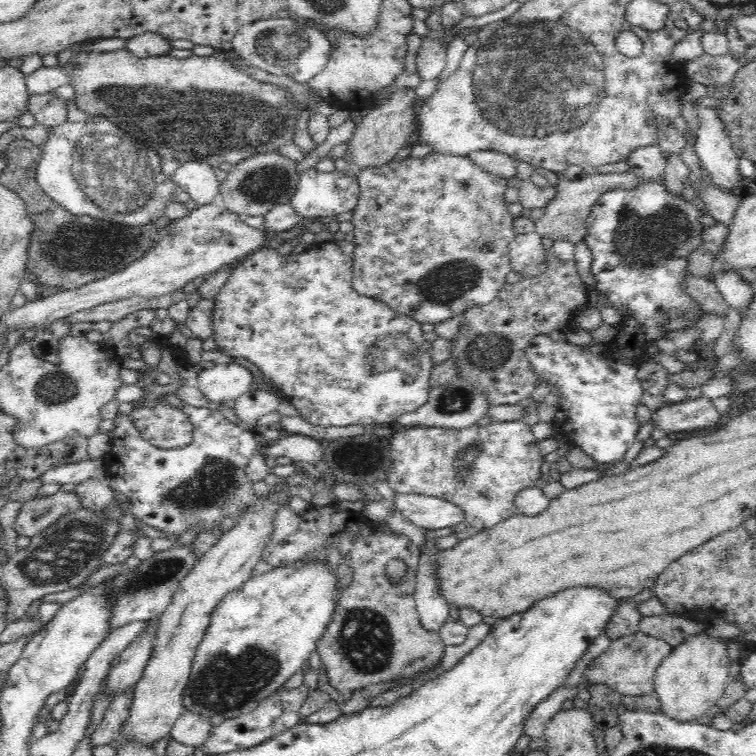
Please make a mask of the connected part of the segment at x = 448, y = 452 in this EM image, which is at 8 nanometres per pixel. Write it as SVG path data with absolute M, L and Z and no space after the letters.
M522 420L495 421L486 426L476 424L462 429L403 427L389 440L390 471L387 482L396 493L433 496L456 504L464 510L465 523L471 533L490 530L517 513L516 494L523 488L534 487L542 475L540 466L545 457L538 449L538 441L532 427Z

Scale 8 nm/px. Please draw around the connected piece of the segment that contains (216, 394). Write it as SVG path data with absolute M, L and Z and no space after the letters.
M234 362L209 369L198 367L197 381L202 394L212 402L229 402L248 392L254 379L248 369Z

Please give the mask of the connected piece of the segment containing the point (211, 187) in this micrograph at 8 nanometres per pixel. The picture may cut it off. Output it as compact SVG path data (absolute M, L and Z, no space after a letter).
M188 160L175 170L172 181L184 190L198 206L219 201L219 182L214 167L205 162Z

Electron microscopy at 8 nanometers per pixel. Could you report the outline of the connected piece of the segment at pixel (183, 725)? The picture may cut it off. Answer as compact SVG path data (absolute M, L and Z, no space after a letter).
M184 710L174 723L170 736L182 744L202 747L212 732L212 726L210 718Z

